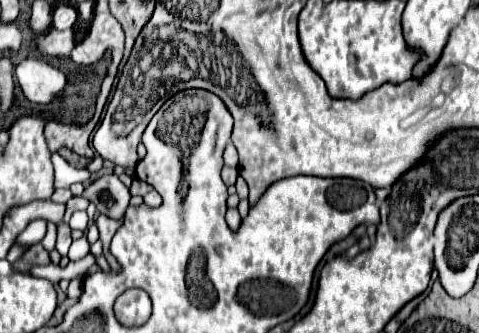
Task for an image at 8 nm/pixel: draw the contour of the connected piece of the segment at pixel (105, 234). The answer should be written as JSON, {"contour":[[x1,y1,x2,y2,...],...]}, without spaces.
{"contour":[[100,214,100,216,96,218,96,226,100,228,100,240,102,240,102,244,104,244,104,256,108,258,108,262,114,260,114,258,110,258,110,254,108,254,108,244,110,244,110,240,112,240,114,232,120,228,120,222,122,222,122,218,120,218,120,220,112,220,112,218,104,216,104,214]]}

